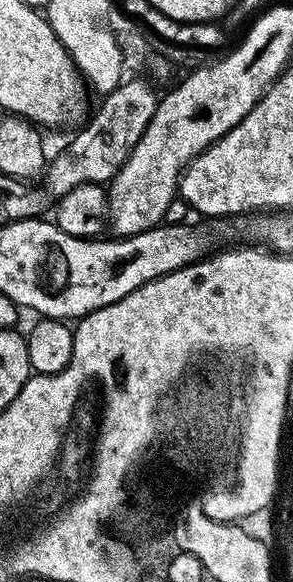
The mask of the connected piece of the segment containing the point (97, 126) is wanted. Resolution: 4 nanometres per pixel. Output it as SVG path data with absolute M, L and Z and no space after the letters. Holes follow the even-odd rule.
M127 79L101 97L102 105L85 121L86 129L74 136L74 141L49 161L44 173L46 192L51 198L68 194L81 184L105 185L113 180L114 175L121 170L124 162L132 154L136 142L148 130L148 122L152 122L152 114L156 114L159 95L144 80ZM91 119L91 120L90 120ZM90 120L90 121L89 121Z

